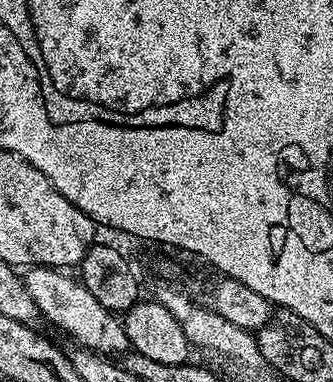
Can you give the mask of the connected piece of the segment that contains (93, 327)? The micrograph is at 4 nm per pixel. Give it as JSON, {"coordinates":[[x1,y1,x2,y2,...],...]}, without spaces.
{"coordinates":[[31,266,26,269,23,281,27,293,29,298,33,298,33,302,37,302,37,310,41,310,44,321,48,325,56,324,76,345,100,356,111,358,128,351,131,343,123,329,123,320,116,313,105,310,105,306,101,306,101,302,97,302,97,298,89,294,87,287,72,276,58,268]]}

